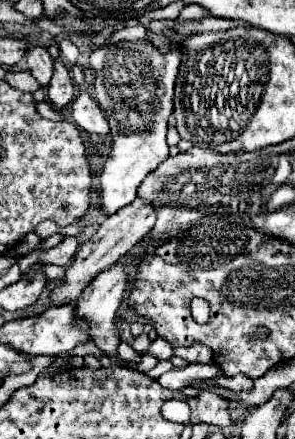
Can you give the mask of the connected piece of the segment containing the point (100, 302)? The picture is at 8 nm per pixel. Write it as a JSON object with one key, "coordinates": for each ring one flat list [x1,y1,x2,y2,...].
{"coordinates":[[129,255,127,259,115,263,113,267,109,267,109,269,105,269,105,271,101,271,101,273,91,281,91,285,85,289,85,293,79,297,79,301,77,301,77,305,75,305,77,315,79,315,79,317,85,317,85,319,89,321,89,325,91,325,89,335,93,337,95,345,97,345,101,351,105,351,105,355,109,355,109,357,115,359,115,361,119,361,119,357,117,357,117,345,119,345,119,339,117,339,117,337,119,337,119,335,117,335,117,331,113,331,113,329,115,329,115,327,113,327,113,321,115,321,115,313,117,313,117,309,119,309,119,305,121,305,121,301,123,301,125,289,127,289,129,269,131,269,131,265,133,265,133,259,135,259,135,255]]}

